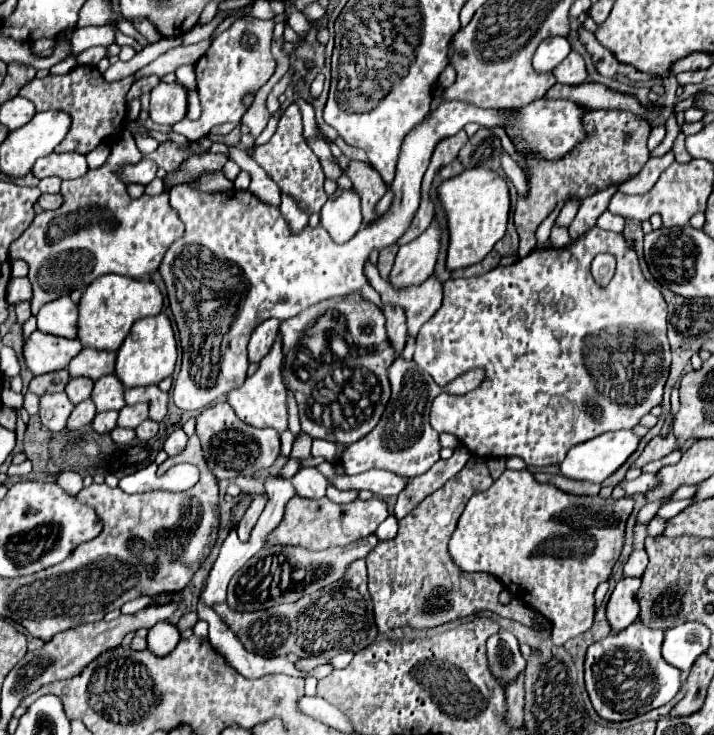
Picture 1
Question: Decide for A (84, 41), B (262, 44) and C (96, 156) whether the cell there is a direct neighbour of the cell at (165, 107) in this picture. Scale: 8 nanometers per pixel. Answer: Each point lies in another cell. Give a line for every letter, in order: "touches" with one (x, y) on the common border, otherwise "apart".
A: apart
B: touches (178, 121)
C: apart

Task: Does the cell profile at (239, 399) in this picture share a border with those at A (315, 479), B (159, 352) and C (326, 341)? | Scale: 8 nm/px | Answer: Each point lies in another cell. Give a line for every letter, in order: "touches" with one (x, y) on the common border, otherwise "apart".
A: apart
B: apart
C: touches (282, 363)

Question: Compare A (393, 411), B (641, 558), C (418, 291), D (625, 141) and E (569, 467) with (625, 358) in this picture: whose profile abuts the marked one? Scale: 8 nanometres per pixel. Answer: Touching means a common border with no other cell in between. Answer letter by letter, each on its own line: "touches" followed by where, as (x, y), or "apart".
A: touches (427, 373)
B: apart
C: touches (435, 312)
D: touches (528, 253)
E: touches (591, 439)

